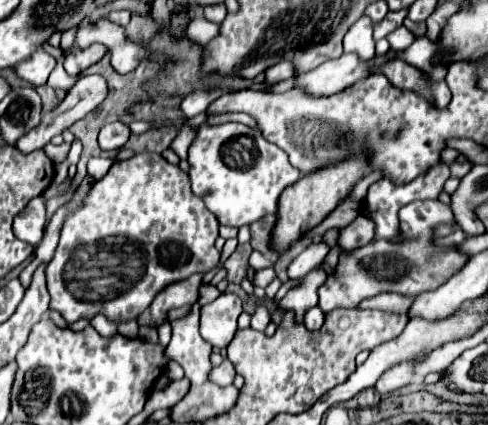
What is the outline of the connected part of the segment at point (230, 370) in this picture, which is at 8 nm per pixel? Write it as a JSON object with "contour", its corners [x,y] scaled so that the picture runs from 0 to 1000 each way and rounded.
{"contour":[[[459,845],[459,854],[451,864],[439,864],[434,868],[434,892],[451,906],[451,911],[463,911],[463,906],[475,906],[480,901],[480,887],[484,887],[484,868],[475,864],[475,854],[467,845]]]}

